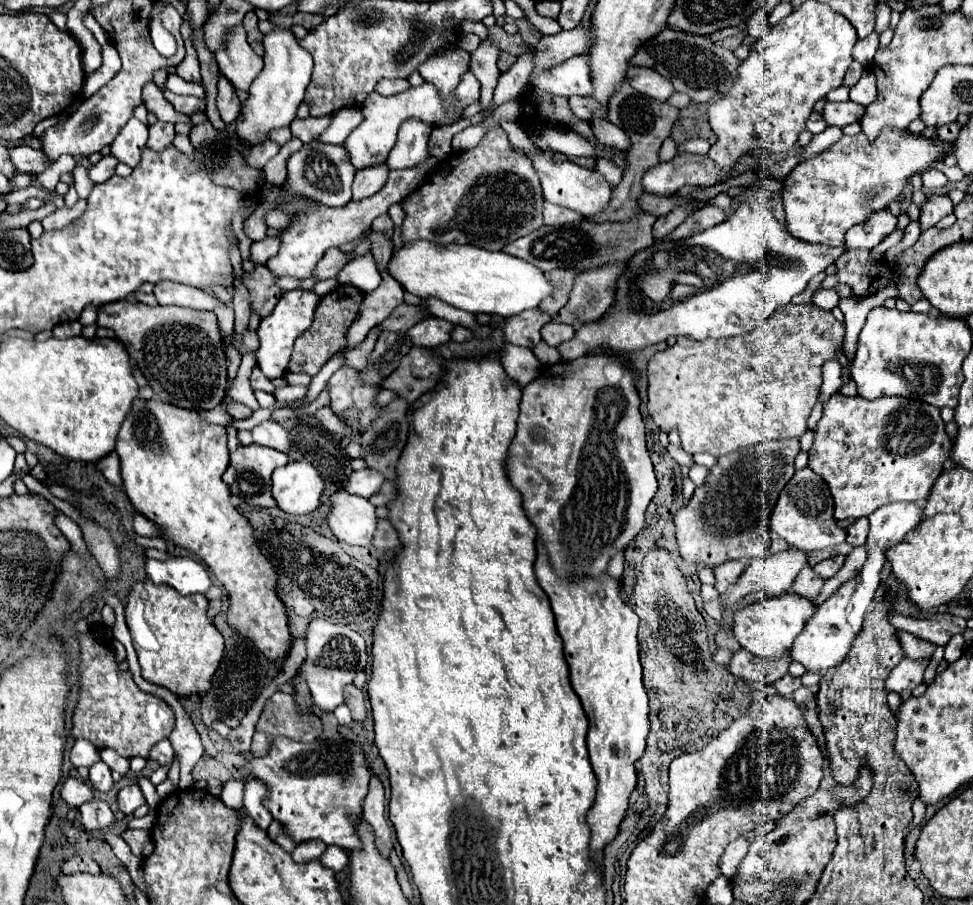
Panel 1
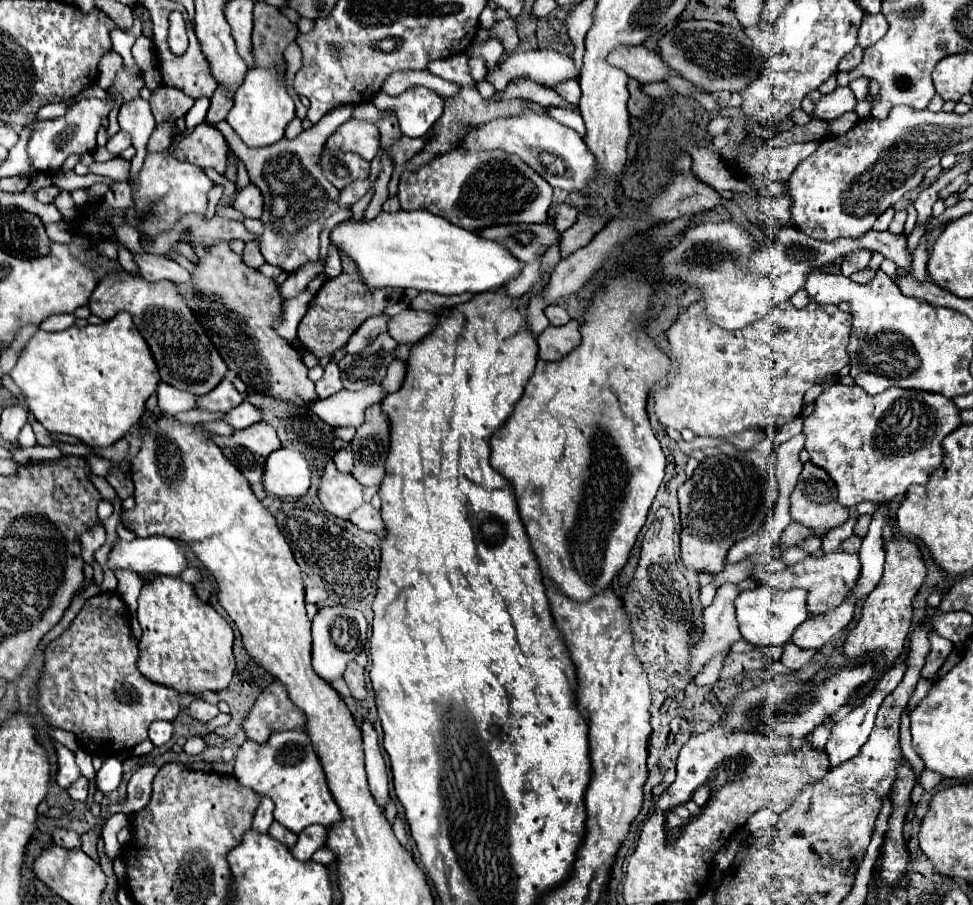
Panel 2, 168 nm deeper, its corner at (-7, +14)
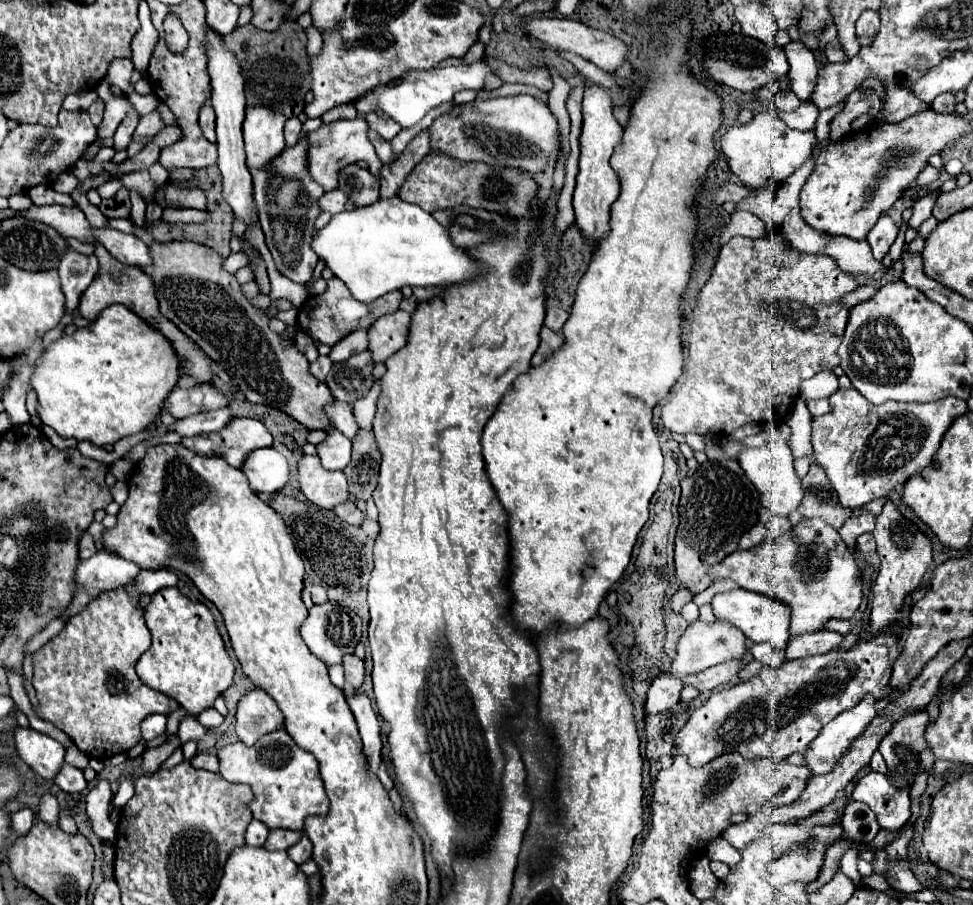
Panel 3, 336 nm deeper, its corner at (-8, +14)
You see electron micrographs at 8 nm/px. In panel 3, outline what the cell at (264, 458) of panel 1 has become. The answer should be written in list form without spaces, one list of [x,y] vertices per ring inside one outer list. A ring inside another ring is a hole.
[[[234,418],[224,430],[184,438],[182,444],[196,454],[222,456],[230,466],[242,468],[244,458],[248,458],[252,450],[272,446],[272,434],[268,434],[260,420]]]

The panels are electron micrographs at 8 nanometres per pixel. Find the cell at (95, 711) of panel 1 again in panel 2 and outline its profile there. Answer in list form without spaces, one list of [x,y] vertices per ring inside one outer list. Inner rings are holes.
[[[103,592],[89,600],[75,616],[71,626],[55,638],[45,650],[43,672],[37,682],[37,708],[41,716],[49,722],[49,726],[69,730],[77,736],[83,750],[95,756],[117,756],[119,752],[129,752],[139,742],[147,740],[147,730],[155,720],[169,720],[173,722],[179,714],[177,692],[167,686],[159,686],[147,680],[137,670],[137,640],[133,638],[129,626],[129,612],[125,602],[115,592]]]

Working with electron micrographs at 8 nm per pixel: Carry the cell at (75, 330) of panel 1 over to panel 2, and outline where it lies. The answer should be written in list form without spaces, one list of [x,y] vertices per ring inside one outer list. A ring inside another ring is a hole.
[[[59,314],[59,316],[51,316],[47,320],[43,320],[39,324],[39,330],[47,330],[47,332],[61,332],[67,330],[69,326],[73,326],[75,316],[73,314]]]

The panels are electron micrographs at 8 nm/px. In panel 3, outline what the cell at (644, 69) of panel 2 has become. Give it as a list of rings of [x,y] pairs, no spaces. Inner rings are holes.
[[[540,18],[540,20],[532,20],[524,26],[526,26],[526,32],[536,36],[540,42],[544,42],[544,44],[556,48],[556,50],[564,50],[564,52],[572,52],[576,56],[582,56],[584,60],[596,64],[598,68],[602,68],[606,72],[616,72],[624,62],[628,62],[630,50],[620,38],[616,38],[608,32],[590,28],[582,22],[574,22],[574,20],[566,20],[566,18],[562,18],[562,20],[558,20],[558,18]]]

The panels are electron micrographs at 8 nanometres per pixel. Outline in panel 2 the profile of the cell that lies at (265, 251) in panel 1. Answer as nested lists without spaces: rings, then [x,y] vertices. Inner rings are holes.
[[[245,244],[245,250],[243,250],[241,258],[243,258],[251,268],[259,268],[259,266],[265,264],[265,260],[259,260],[259,244]]]

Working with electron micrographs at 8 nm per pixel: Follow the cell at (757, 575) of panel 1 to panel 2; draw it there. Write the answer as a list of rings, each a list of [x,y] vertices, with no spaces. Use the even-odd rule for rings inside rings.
[[[723,584],[715,594],[713,604],[703,610],[703,636],[689,650],[689,676],[697,676],[711,658],[727,654],[731,646],[741,640],[733,608],[737,594],[737,584]]]

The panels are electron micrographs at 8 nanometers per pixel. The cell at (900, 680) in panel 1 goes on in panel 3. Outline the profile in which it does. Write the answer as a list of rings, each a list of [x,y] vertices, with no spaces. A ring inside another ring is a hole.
[[[868,694],[864,702],[856,708],[846,710],[844,714],[836,716],[824,730],[810,742],[806,750],[806,766],[812,774],[828,774],[834,770],[836,762],[842,758],[846,750],[850,750],[856,734],[862,734],[872,718],[876,718],[876,698]]]

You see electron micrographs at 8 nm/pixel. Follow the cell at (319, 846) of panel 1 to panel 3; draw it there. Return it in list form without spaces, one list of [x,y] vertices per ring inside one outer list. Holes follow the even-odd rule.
[[[304,834],[300,838],[300,842],[296,842],[294,846],[288,848],[288,856],[296,862],[296,864],[304,864],[308,858],[312,858],[312,842],[310,838]]]

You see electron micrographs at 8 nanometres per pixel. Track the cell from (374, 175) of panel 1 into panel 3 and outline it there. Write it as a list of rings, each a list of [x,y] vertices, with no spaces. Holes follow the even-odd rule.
[[[330,190],[320,198],[320,208],[330,214],[338,214],[346,210],[346,206],[348,206],[348,194],[344,194],[342,190]]]

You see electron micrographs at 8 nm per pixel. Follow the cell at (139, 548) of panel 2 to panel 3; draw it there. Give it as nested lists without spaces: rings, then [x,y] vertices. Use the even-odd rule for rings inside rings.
[[[98,550],[92,558],[80,560],[76,568],[76,594],[70,606],[60,616],[74,616],[86,608],[90,600],[98,594],[124,586],[128,580],[134,580],[140,572],[140,566],[112,554],[108,550]]]

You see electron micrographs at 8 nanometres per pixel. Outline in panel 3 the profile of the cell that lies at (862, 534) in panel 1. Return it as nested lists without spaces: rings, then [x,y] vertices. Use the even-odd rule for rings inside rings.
[[[854,510],[854,514],[844,522],[844,526],[838,530],[838,534],[846,542],[846,546],[854,548],[856,546],[856,538],[866,534],[866,532],[872,532],[872,530],[874,530],[874,516],[870,512]]]

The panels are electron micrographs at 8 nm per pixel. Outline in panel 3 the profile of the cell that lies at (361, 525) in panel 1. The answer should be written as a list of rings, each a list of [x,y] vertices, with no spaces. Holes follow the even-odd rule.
[[[302,456],[298,462],[298,482],[304,496],[320,506],[332,510],[334,506],[348,502],[348,480],[342,472],[330,472],[320,466],[318,456]]]

